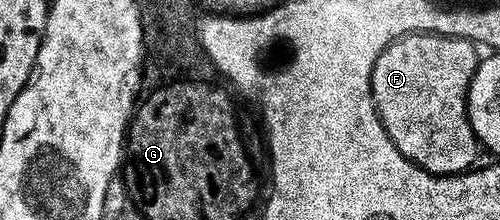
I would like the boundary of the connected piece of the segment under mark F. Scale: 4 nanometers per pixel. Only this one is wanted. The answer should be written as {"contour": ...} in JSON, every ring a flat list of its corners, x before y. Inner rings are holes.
{"contour":[[407,33,386,47,373,66,371,96,390,140,403,157,436,176,468,171,481,152,467,112,468,88,481,59,477,51,471,40]]}

